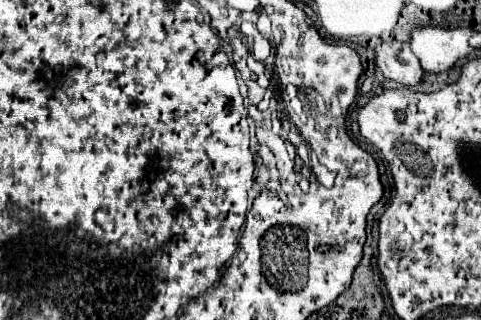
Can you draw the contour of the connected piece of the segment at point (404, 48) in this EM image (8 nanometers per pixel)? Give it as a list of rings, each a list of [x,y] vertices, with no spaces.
[[[401,41],[381,43],[381,47],[375,51],[375,65],[387,79],[407,87],[419,85],[423,77],[423,69],[417,57],[411,53],[411,47]]]

